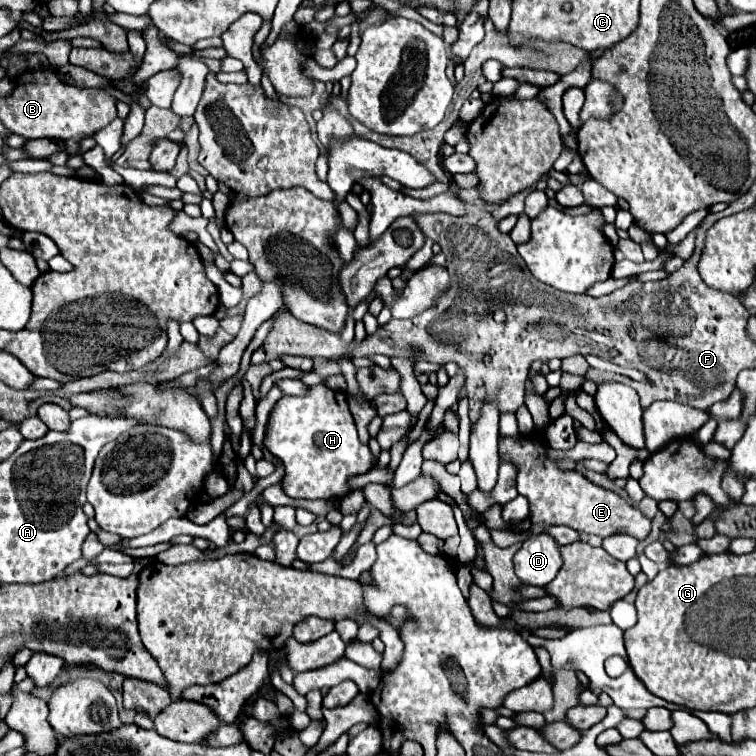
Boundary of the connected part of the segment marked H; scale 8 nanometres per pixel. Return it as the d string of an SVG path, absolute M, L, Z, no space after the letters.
M315 385L303 397L289 397L277 401L269 417L269 435L265 447L281 459L285 467L285 477L281 481L283 493L291 499L327 499L337 501L349 493L349 477L363 475L375 467L375 457L369 445L363 445L357 437L357 427L347 405L347 397L341 391L333 391L325 385Z

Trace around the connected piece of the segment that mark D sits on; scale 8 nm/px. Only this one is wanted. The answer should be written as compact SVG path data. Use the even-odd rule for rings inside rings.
M535 535L523 541L523 547L515 555L515 573L525 585L545 587L561 569L559 543L551 535Z

